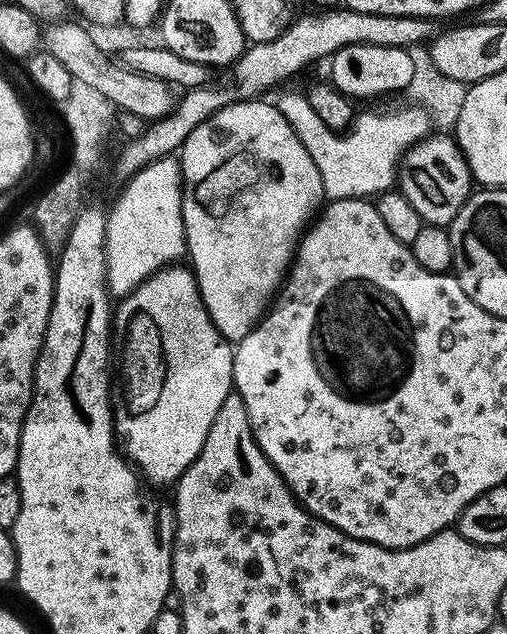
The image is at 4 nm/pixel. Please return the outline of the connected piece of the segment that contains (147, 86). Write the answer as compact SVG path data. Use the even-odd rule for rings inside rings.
M55 22L46 31L45 44L49 54L68 69L74 79L95 88L109 104L136 113L139 121L165 119L175 106L175 96L170 96L171 88L158 79L130 71L120 63L114 62L100 49L95 39L84 29L81 22Z

